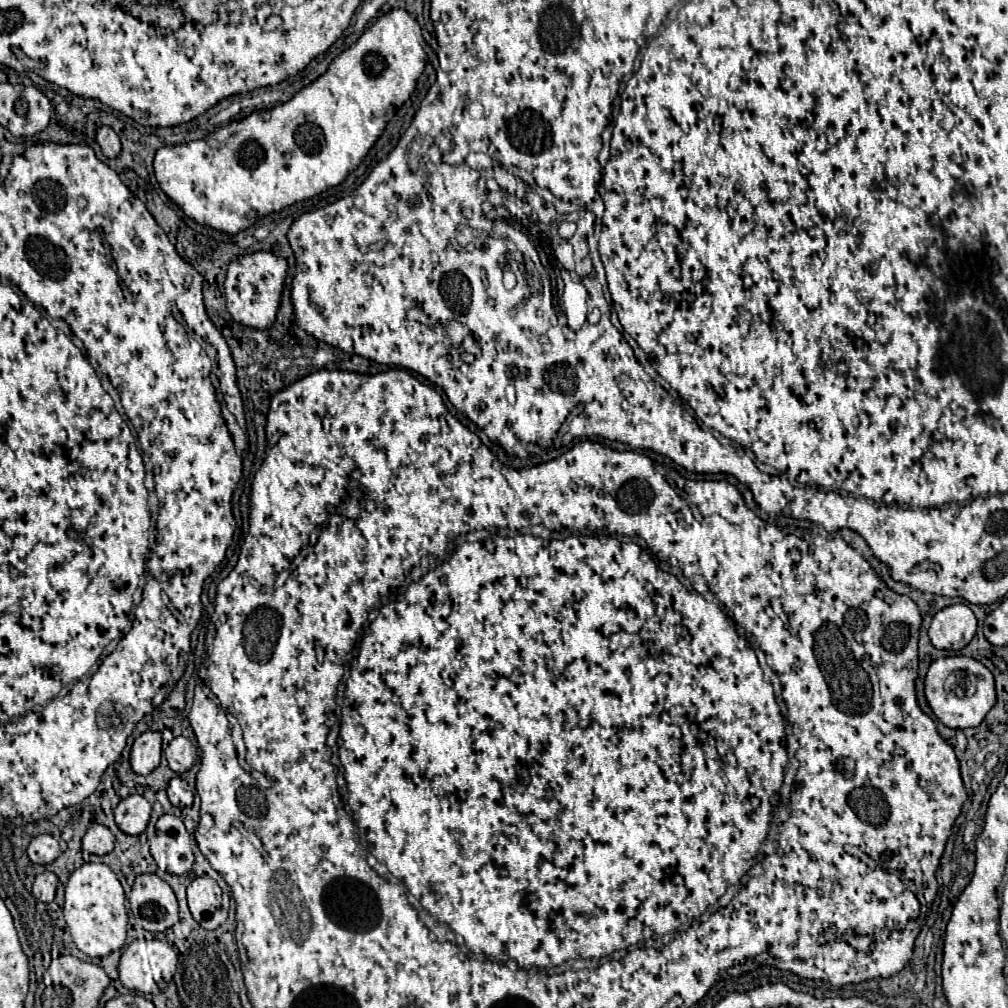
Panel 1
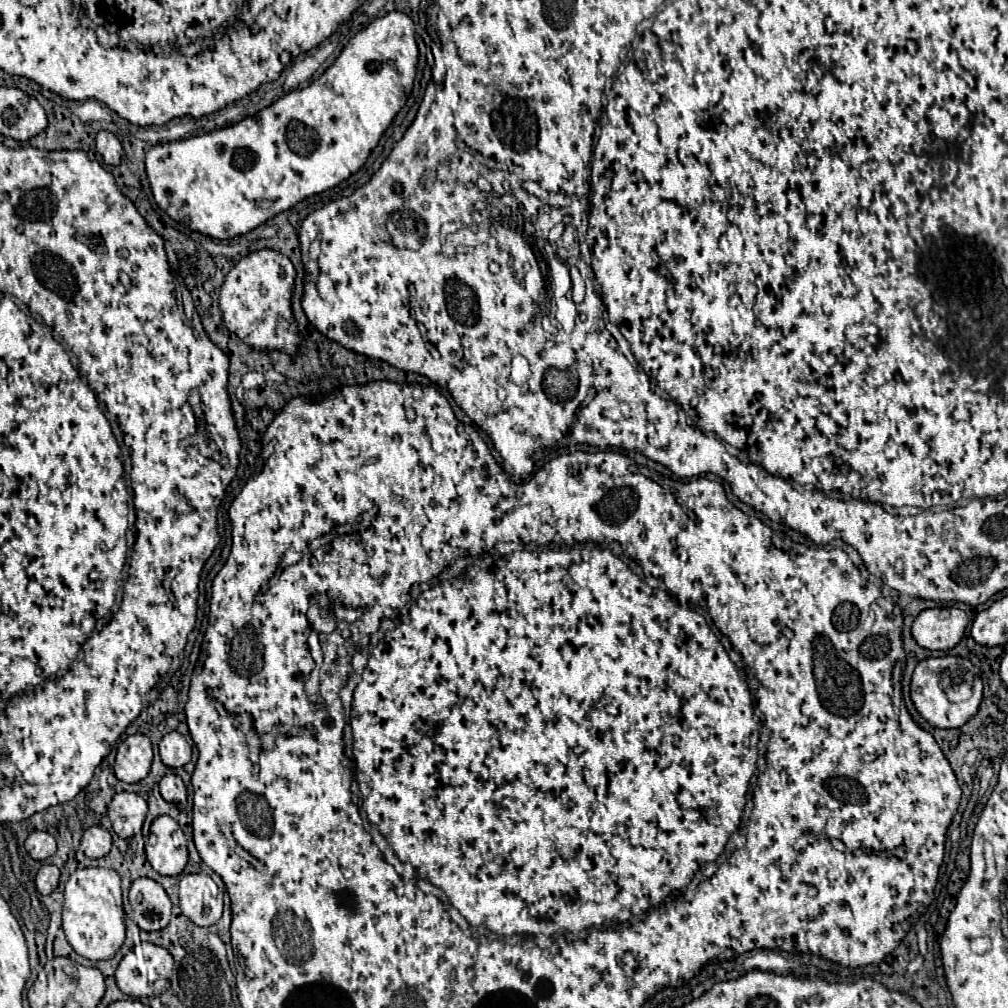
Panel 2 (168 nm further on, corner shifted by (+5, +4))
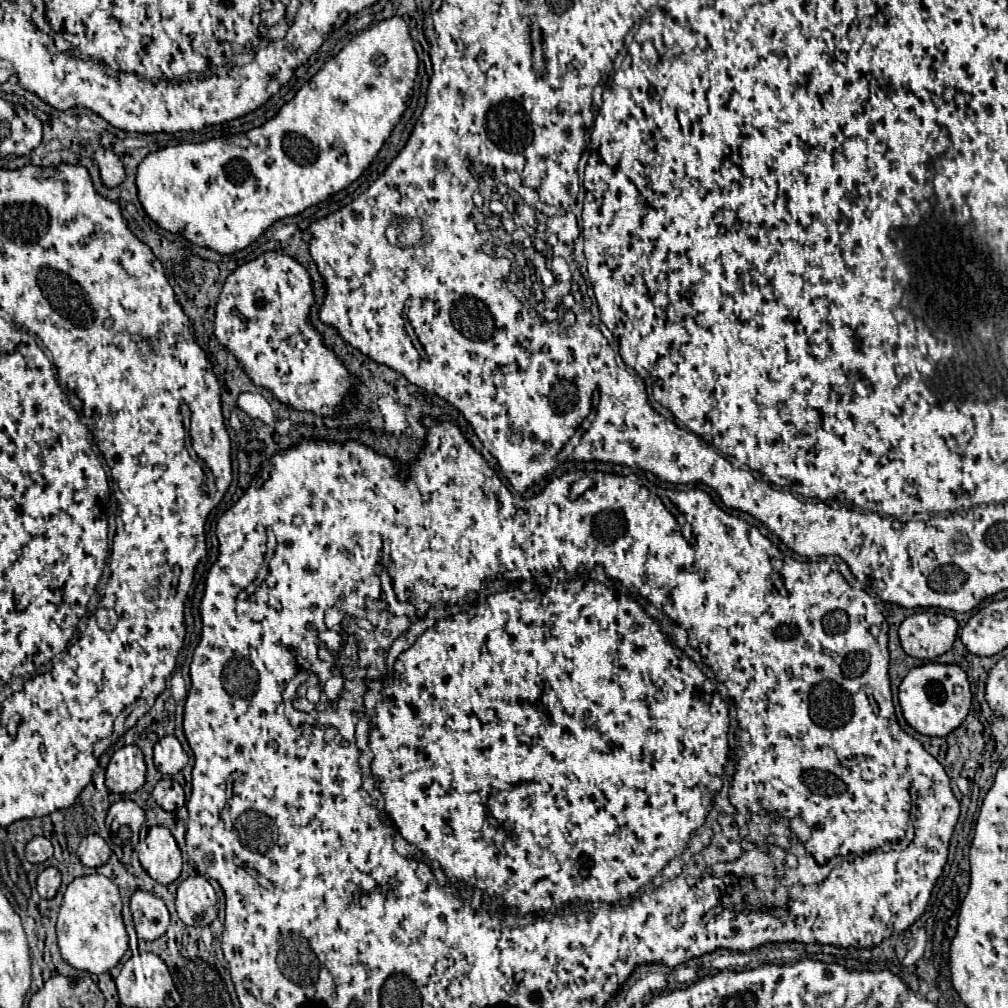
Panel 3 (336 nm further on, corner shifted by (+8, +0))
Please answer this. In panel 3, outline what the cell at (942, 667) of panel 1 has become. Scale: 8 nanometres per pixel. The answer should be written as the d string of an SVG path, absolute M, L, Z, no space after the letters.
M928 662L918 668L912 668L906 674L898 688L898 700L904 720L916 732L924 736L948 736L964 722L972 704L972 694L968 678L960 666Z

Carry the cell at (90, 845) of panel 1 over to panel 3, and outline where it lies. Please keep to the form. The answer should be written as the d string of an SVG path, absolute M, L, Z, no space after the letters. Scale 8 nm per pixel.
M90 834L86 836L80 846L78 846L78 858L84 866L88 868L100 868L108 862L112 850L108 848L108 844L98 836L98 834Z

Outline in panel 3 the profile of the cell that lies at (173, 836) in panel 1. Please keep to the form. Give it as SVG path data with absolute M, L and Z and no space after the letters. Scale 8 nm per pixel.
M154 826L148 830L140 846L140 864L158 884L170 884L180 876L182 854L168 828Z

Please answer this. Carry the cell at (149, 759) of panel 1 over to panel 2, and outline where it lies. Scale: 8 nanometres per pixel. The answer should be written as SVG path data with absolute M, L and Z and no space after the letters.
M145 734L127 736L125 742L117 748L115 758L115 776L123 782L139 782L147 776L153 760L151 740Z

